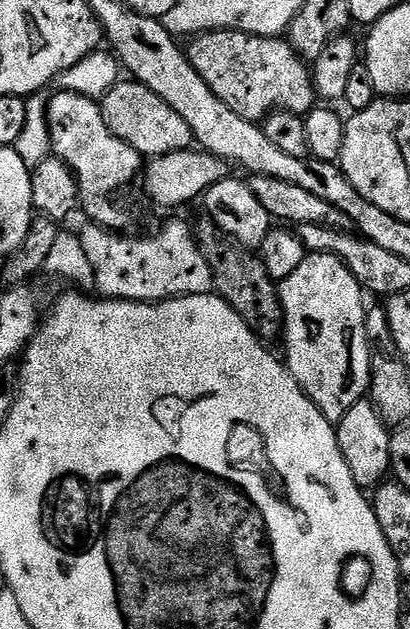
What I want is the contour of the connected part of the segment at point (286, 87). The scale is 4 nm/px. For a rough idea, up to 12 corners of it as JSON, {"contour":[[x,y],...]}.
{"contour":[[201,32],[188,60],[234,114],[308,115],[309,65],[284,38]]}

